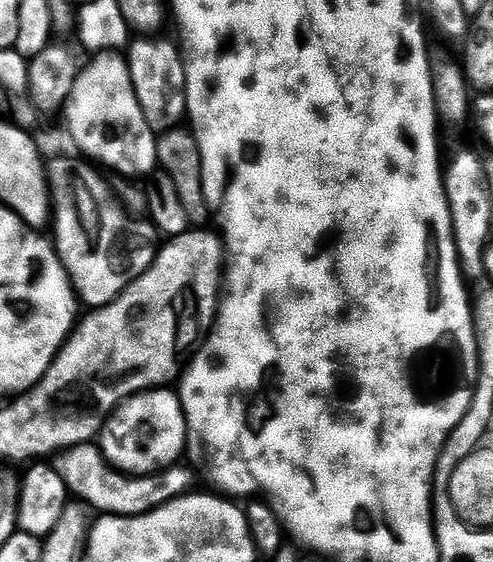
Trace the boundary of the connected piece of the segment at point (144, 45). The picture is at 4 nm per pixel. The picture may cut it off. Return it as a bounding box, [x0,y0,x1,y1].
[127,35,187,131]

